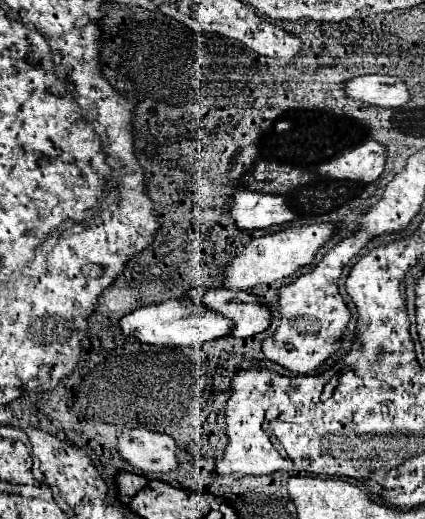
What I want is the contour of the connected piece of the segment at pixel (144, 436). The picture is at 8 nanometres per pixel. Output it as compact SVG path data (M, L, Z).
M140 426L122 428L116 448L124 460L144 472L170 472L178 464L174 440Z

